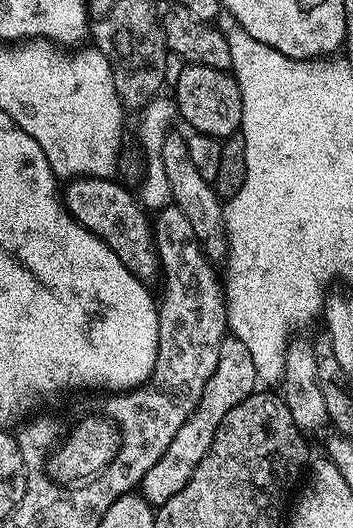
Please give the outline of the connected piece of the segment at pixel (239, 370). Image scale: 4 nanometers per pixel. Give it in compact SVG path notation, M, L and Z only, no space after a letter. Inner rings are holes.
M230 334L224 336L221 342L221 350L217 354L217 370L205 382L205 390L197 402L195 412L189 414L189 418L177 430L173 442L169 442L169 450L145 470L145 478L139 483L138 495L143 497L145 503L158 506L169 502L177 490L185 490L185 482L193 478L193 470L205 458L209 446L213 446L213 434L217 434L217 426L221 426L221 418L229 414L237 402L241 402L252 392L256 391L257 377L253 366L253 357L249 354L249 349L245 342L241 342L236 336Z

